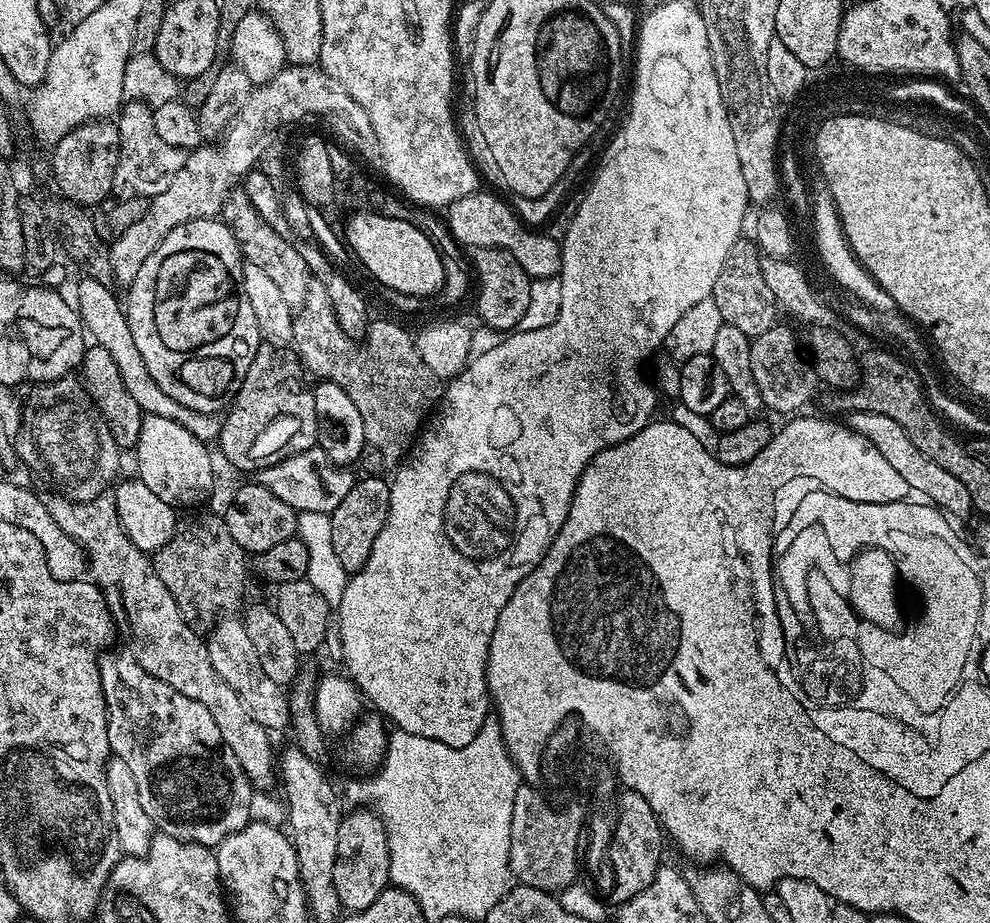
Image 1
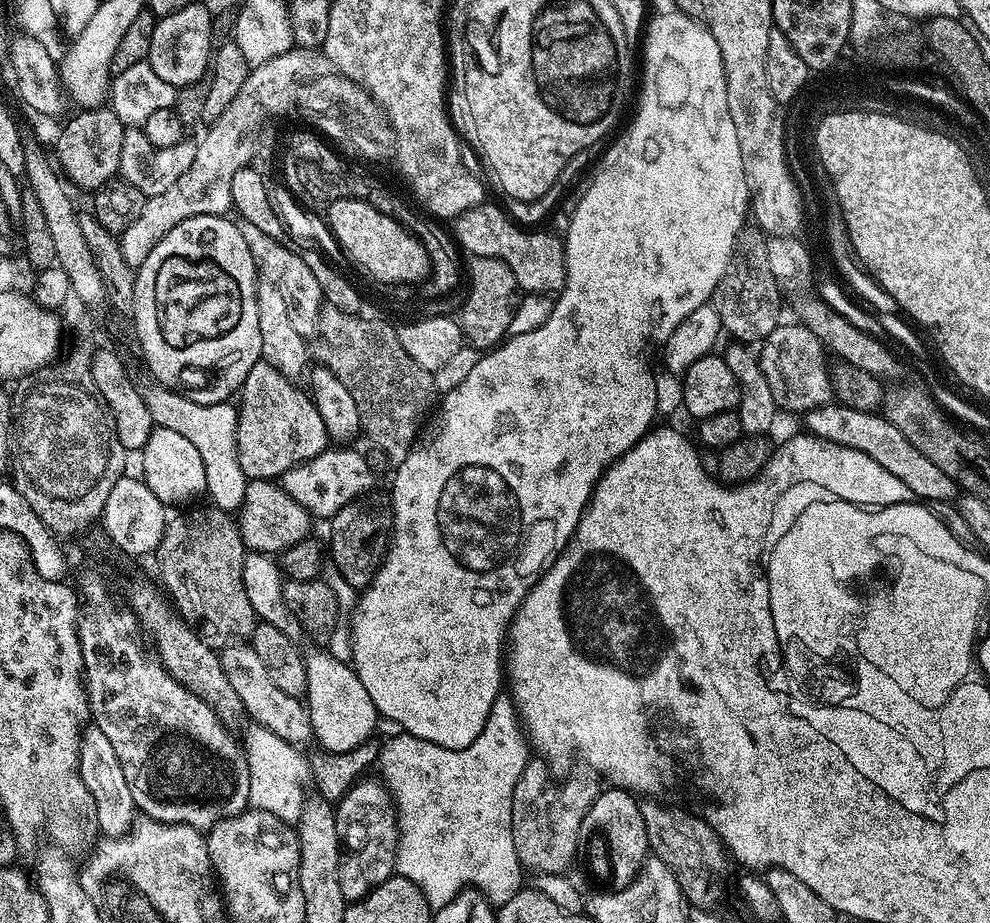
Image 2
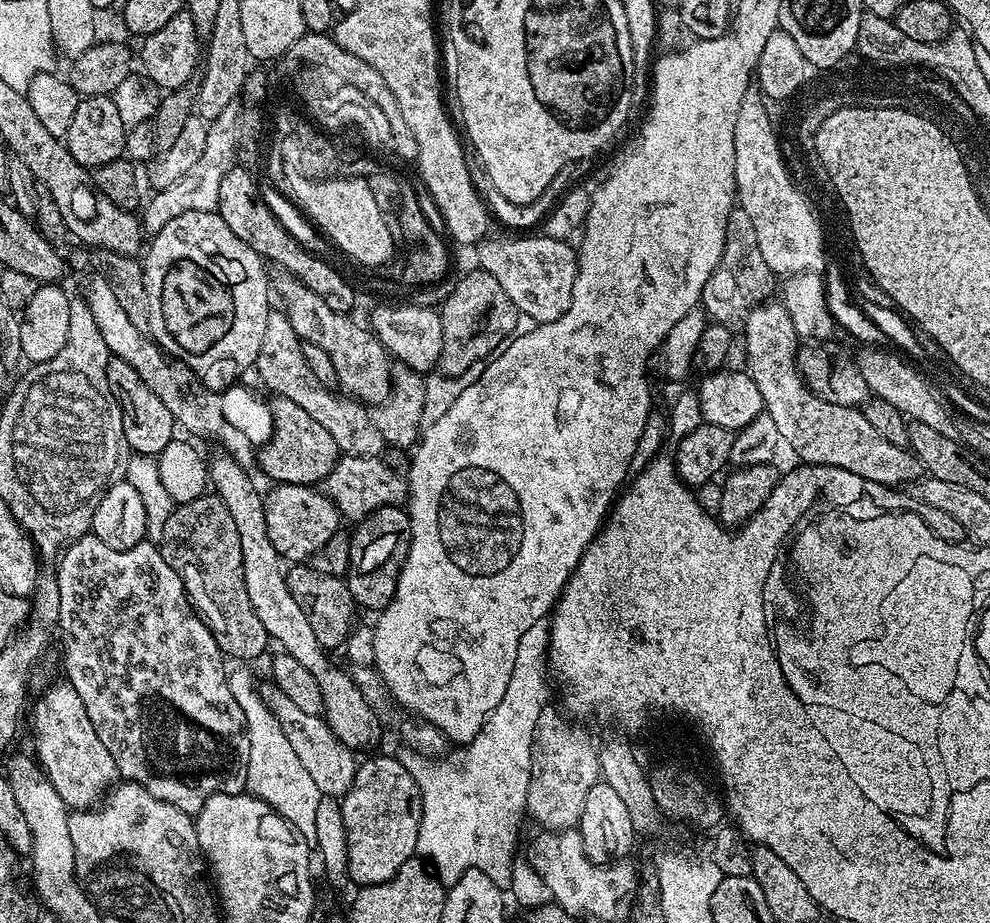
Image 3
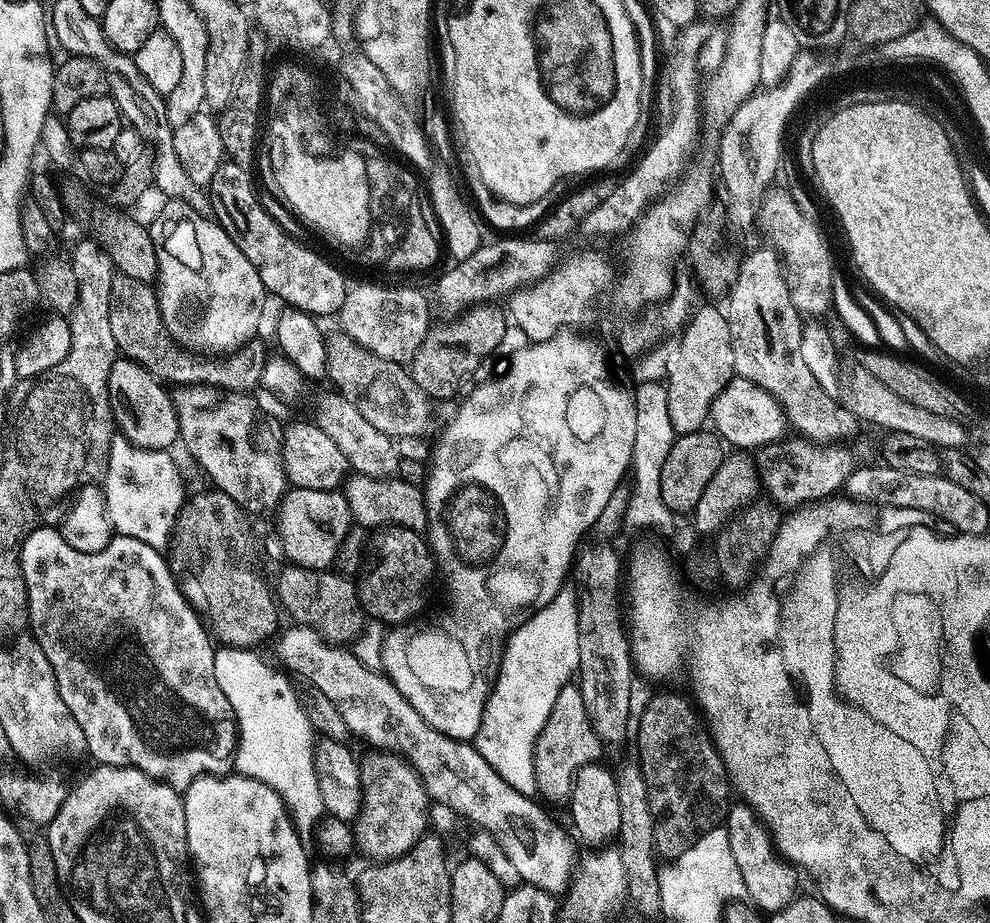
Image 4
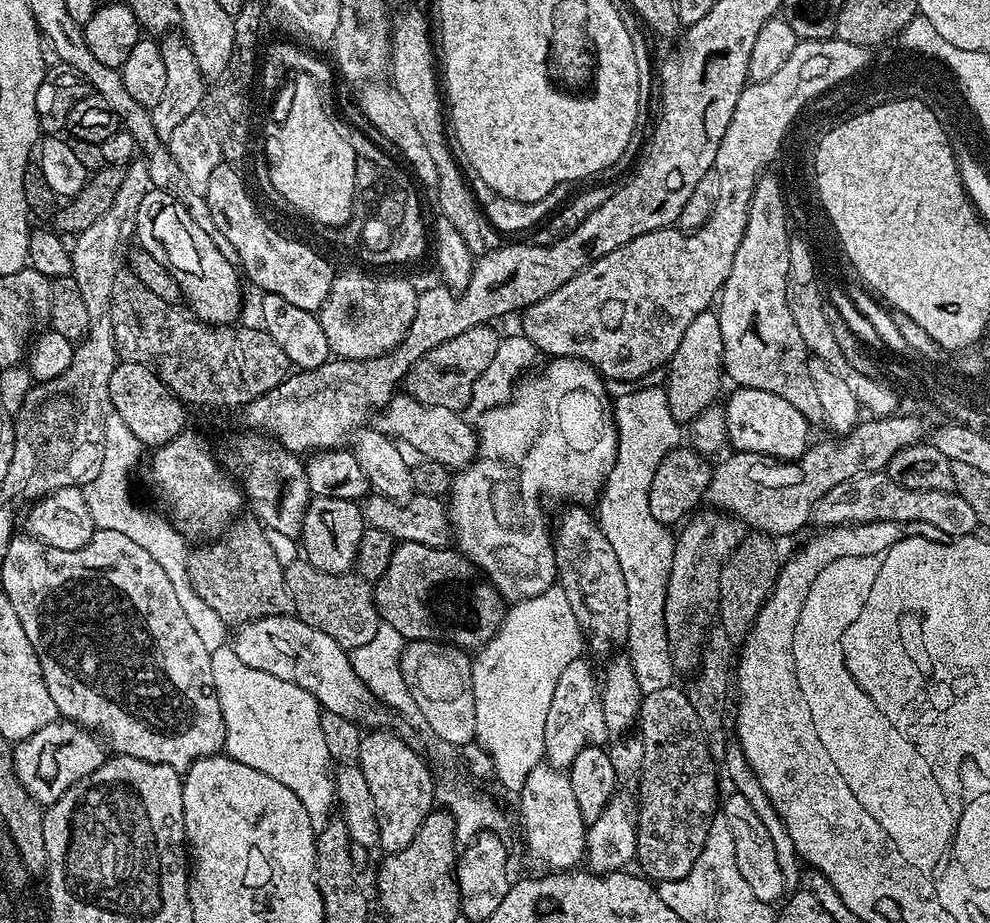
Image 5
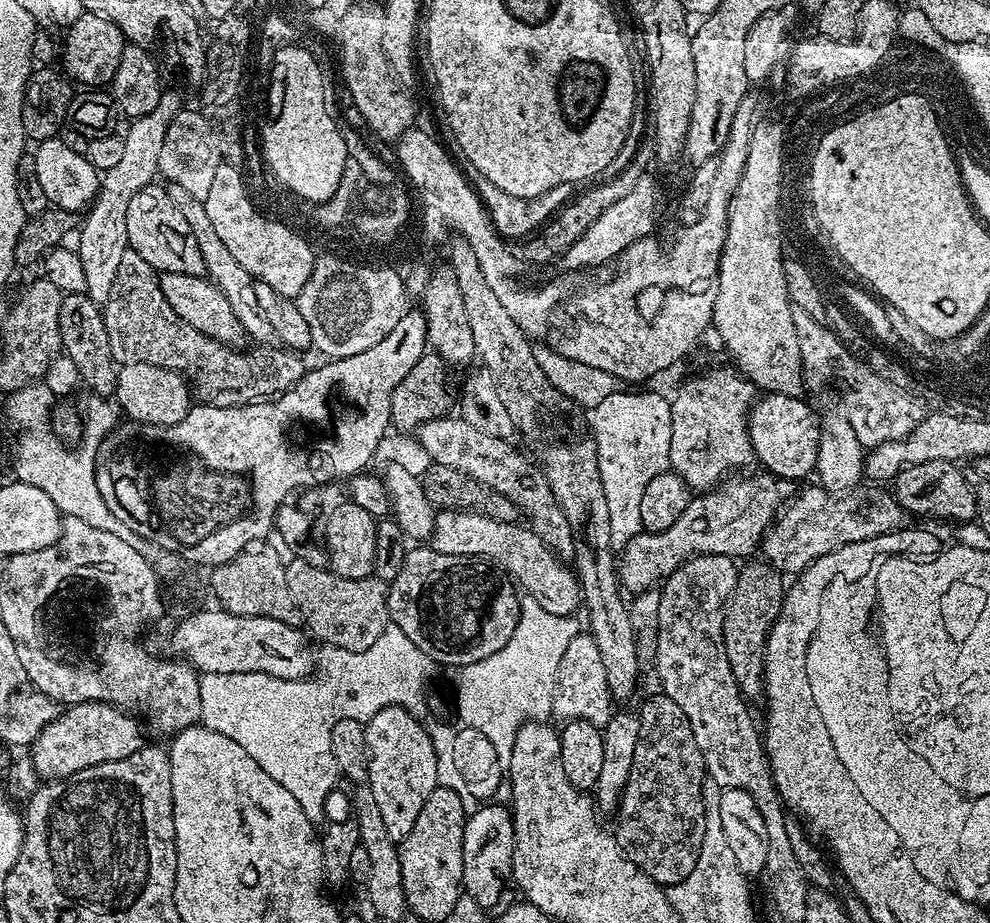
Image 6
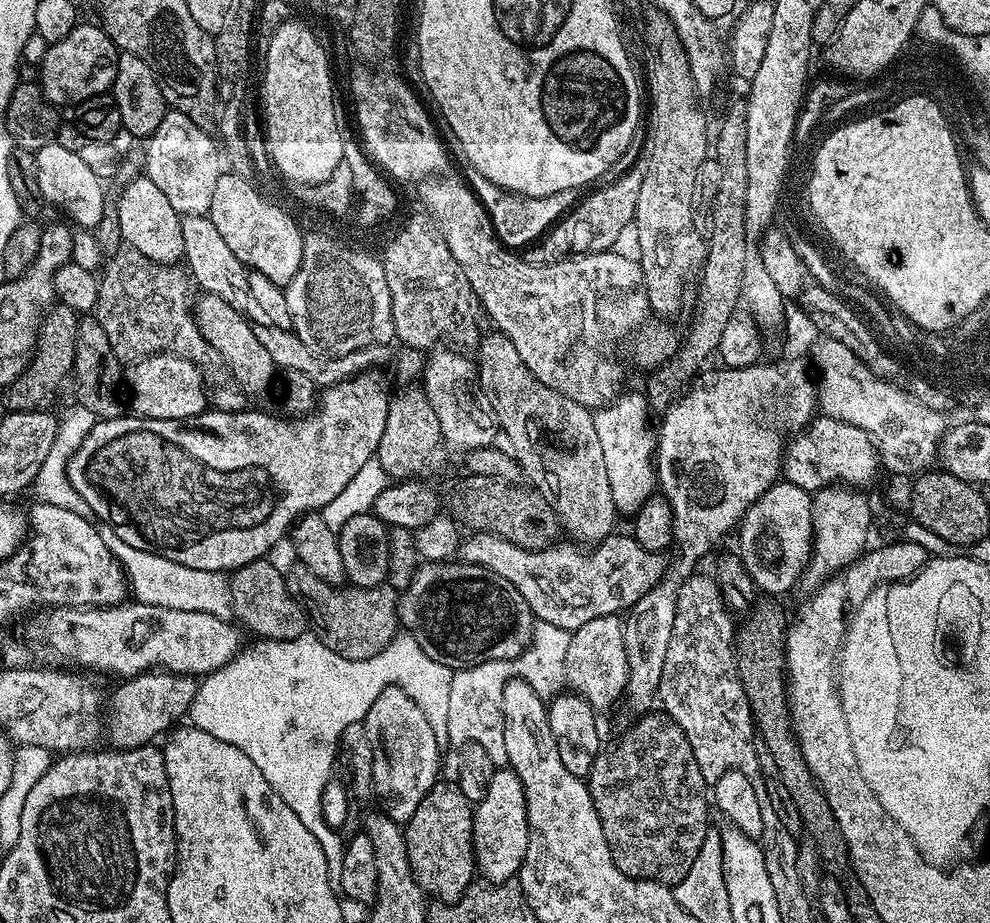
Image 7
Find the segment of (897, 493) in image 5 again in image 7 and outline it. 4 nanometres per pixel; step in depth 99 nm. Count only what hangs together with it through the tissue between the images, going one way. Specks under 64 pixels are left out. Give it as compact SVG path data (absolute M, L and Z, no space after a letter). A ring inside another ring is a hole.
M777 482L767 488L751 506L744 511L738 525L740 532L740 561L746 566L753 584L764 594L788 592L801 583L808 560L812 557L812 496L806 490L787 482Z

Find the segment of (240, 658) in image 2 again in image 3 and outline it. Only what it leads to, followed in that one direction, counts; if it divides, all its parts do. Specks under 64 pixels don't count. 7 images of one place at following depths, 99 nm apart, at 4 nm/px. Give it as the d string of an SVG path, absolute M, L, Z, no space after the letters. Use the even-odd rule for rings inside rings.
M265 682L258 688L260 697L268 703L268 709L278 718L282 726L282 734L286 734L286 742L298 754L298 762L302 762L302 770L310 774L314 786L318 786L321 796L343 798L350 790L350 786L356 777L356 765L358 763L353 749L348 748L338 738L334 738L334 732L324 721L323 715L305 714L295 702L290 702L282 690L278 690L271 683Z

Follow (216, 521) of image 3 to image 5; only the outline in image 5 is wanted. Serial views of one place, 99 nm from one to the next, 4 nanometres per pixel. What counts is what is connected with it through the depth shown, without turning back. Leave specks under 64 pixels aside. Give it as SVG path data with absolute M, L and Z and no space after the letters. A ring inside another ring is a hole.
M255 518L239 520L219 540L201 543L189 551L188 573L198 598L202 598L202 602L206 602L206 606L210 606L210 610L216 611L218 618L230 626L249 624L251 620L261 620L267 616L293 615L292 599L286 590L285 567L279 564L273 547L266 540L265 525Z

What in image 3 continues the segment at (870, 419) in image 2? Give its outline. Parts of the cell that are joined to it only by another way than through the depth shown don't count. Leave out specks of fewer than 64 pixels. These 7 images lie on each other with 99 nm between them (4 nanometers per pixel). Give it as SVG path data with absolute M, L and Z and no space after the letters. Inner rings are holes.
M780 302L756 305L742 321L744 352L748 355L746 371L762 394L764 411L774 418L778 434L805 464L825 464L850 470L869 485L908 484L921 479L922 465L912 451L882 438L860 408L826 402L808 389L798 367L798 337L790 315Z

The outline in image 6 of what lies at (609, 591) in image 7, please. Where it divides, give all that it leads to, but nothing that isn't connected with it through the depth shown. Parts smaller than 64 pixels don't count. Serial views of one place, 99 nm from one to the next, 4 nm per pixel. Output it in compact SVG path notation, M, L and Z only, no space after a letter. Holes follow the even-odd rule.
M760 470L757 476L744 475L748 474L733 475L711 490L693 495L670 530L642 531L629 541L623 553L624 564L622 560L618 568L619 583L627 591L629 588L630 593L639 594L655 589L697 554L741 558L750 555L755 548L757 551L764 533L771 528L780 509L792 499L794 484L791 480L773 476L767 470ZM446 508L436 513L430 547L438 550L438 554L475 556L491 562L498 566L501 573L511 577L527 595L533 596L542 607L550 610L550 614L572 616L575 608L581 607L582 593L575 571L569 565L567 568L564 565L567 563L551 548L547 548L531 527L523 523L496 521L480 512Z

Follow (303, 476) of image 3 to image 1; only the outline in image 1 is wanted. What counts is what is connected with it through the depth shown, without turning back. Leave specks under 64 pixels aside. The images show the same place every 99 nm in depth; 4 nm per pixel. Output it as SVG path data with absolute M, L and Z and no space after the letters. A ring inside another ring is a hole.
M261 343L260 349L254 354L254 362L250 362L250 370L246 370L240 381L238 394L233 398L227 413L229 416L223 417L218 437L221 454L238 471L258 474L266 466L274 466L274 462L282 462L287 456L302 454L302 450L317 447L312 388L304 385L300 372L302 373L302 365L295 351L284 346Z

